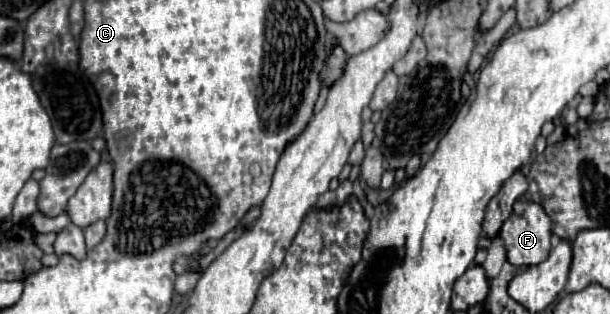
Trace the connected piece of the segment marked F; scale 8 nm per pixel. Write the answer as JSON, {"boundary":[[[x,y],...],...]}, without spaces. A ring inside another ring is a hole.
{"boundary":[[[517,200],[513,204],[511,216],[503,222],[503,226],[499,230],[499,238],[505,244],[507,260],[511,264],[515,264],[515,266],[539,264],[549,256],[549,250],[551,250],[551,220],[545,214],[545,210],[541,210],[539,204],[527,202],[527,200]]]}

